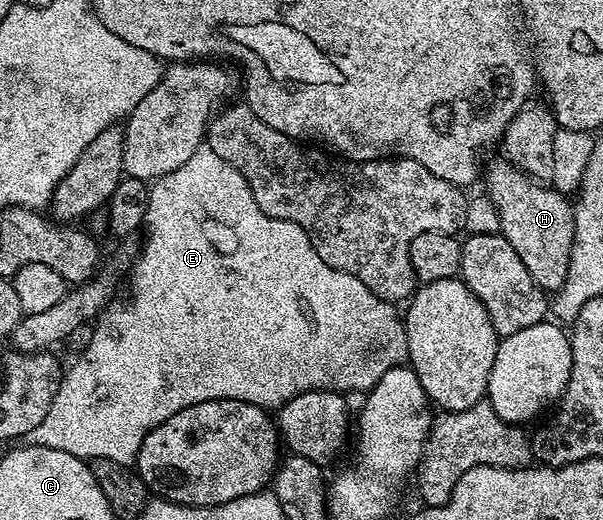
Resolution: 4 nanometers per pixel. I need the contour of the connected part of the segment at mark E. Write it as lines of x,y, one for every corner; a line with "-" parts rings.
202,144
198,150
191,152
191,160
187,160
187,164
179,164
175,172
156,179
150,186
153,187
149,190
149,203
145,206
145,242
143,238
143,245
131,271
133,291
126,302
114,301
106,306
92,323
93,331
89,334
85,351
74,360
70,370
68,367
62,373
59,392
55,392
55,400
51,400
51,408
47,408
43,424
39,424
39,428
32,432
31,438
36,445
59,448
59,452
71,452
71,456
76,458
106,458
115,460
115,464
132,467
145,437
159,428
163,420
171,420
175,412
183,412
183,408
191,408
207,400
243,400
247,404
279,408
296,394
308,390
368,392
380,380
383,372
408,363
405,323
398,307
375,296
375,292
371,292
371,288
367,288
363,280
339,268
331,268
331,264
327,264
327,260
323,260
323,256
315,252
307,232
299,223
267,216
267,212
263,212
263,208
255,204
255,196
251,196
251,188
245,177
234,166
227,164
227,160
222,160
216,152
211,152
208,144

